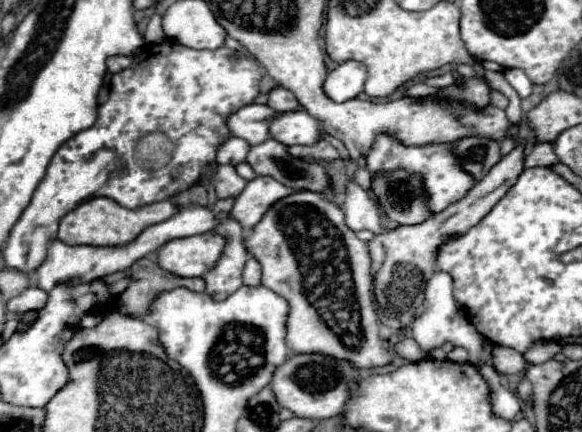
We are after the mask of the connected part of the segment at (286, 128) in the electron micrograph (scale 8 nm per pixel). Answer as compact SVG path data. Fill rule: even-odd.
M307 111L297 113L281 113L271 123L271 137L281 141L283 145L315 145L321 141L323 127L321 123L311 117Z

